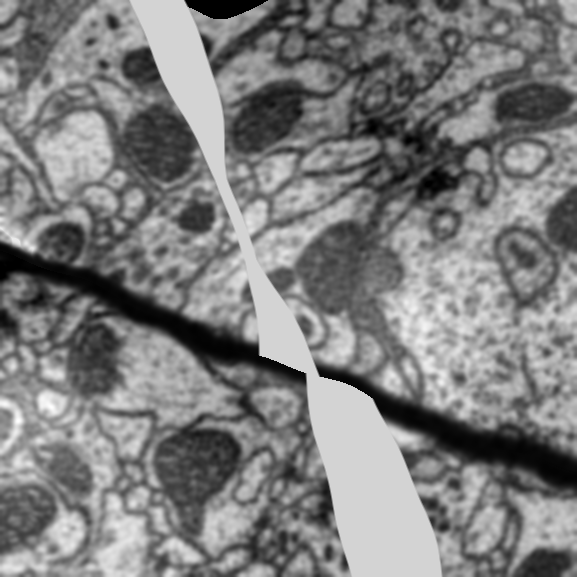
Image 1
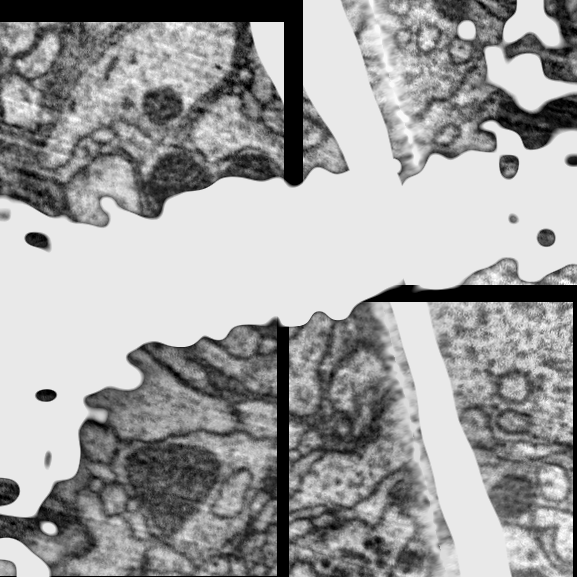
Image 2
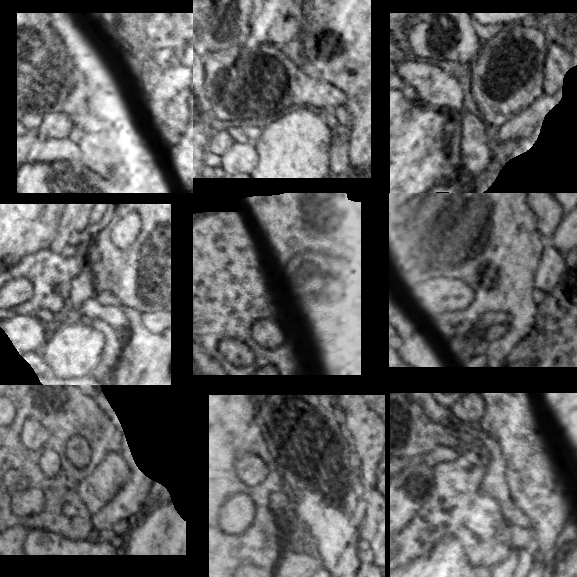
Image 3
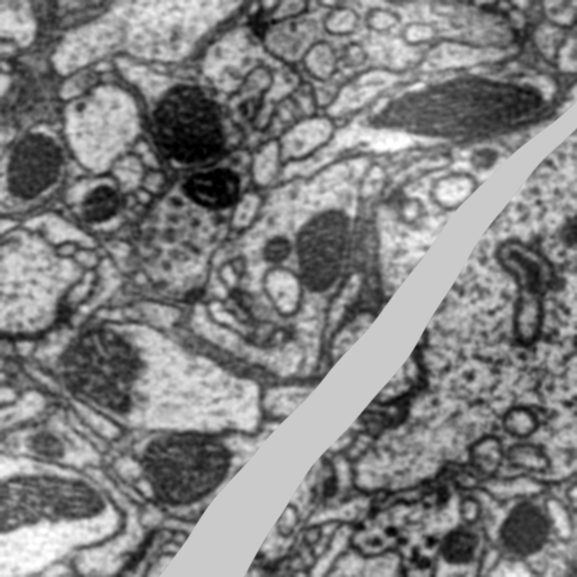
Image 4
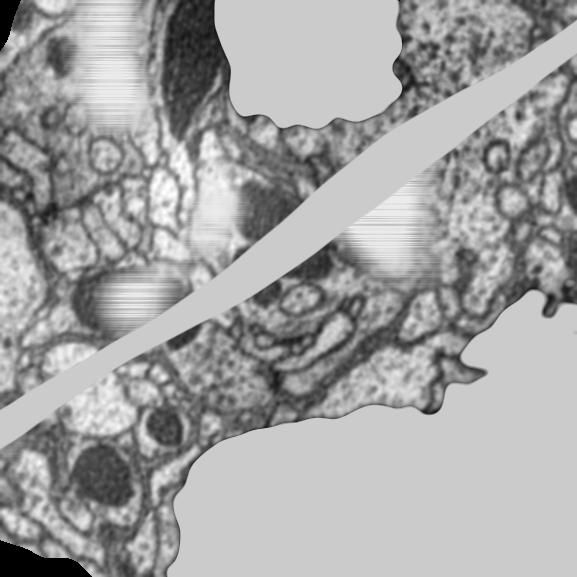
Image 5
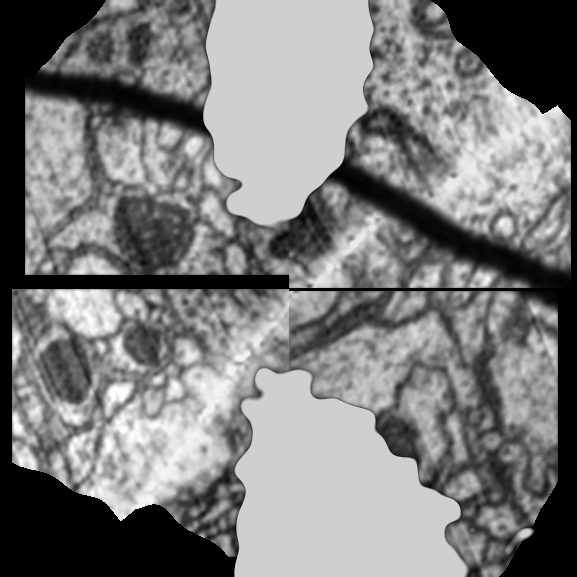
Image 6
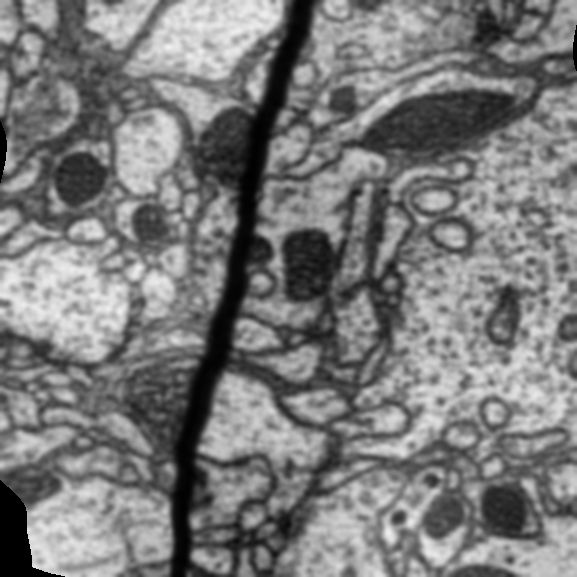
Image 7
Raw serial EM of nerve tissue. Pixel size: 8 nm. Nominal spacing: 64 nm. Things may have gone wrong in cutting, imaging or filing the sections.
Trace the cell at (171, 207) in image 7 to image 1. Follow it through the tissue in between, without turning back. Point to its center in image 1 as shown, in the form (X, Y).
(104, 201)

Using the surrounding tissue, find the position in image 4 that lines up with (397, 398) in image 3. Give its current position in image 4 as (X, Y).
(538, 510)

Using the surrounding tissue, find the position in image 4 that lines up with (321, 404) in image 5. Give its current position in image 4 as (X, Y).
(186, 348)

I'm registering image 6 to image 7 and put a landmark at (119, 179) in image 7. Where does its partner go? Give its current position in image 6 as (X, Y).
(91, 336)

